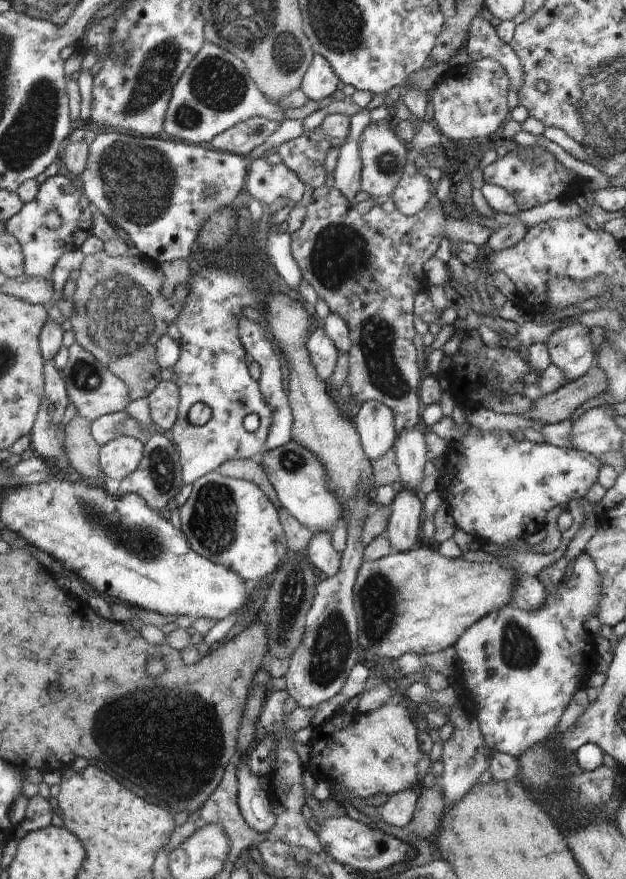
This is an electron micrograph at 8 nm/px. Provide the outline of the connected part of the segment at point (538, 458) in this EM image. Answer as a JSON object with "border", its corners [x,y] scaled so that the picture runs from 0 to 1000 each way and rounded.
{"border":[[[752,486],[736,501],[716,501],[716,522],[700,546],[701,563],[717,579],[730,601],[749,605],[767,619],[783,617],[805,621],[815,614],[839,614],[842,610],[871,601],[874,581],[912,569],[925,570],[933,561],[955,548],[955,536],[963,530],[957,520],[923,511],[839,502],[804,489],[778,490]]]}

